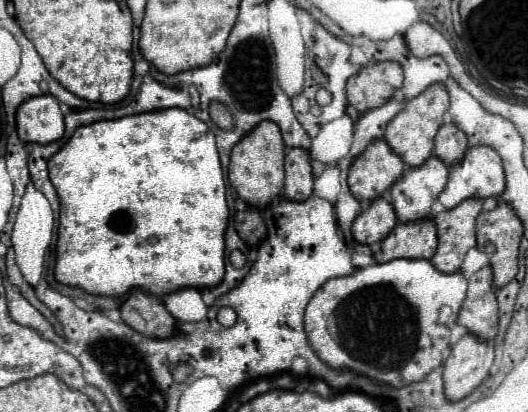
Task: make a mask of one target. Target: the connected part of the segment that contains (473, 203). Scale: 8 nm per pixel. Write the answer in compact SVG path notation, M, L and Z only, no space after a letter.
M467 198L459 206L435 216L439 246L431 258L441 272L455 272L461 268L465 252L475 246L475 220L483 208L483 200Z

